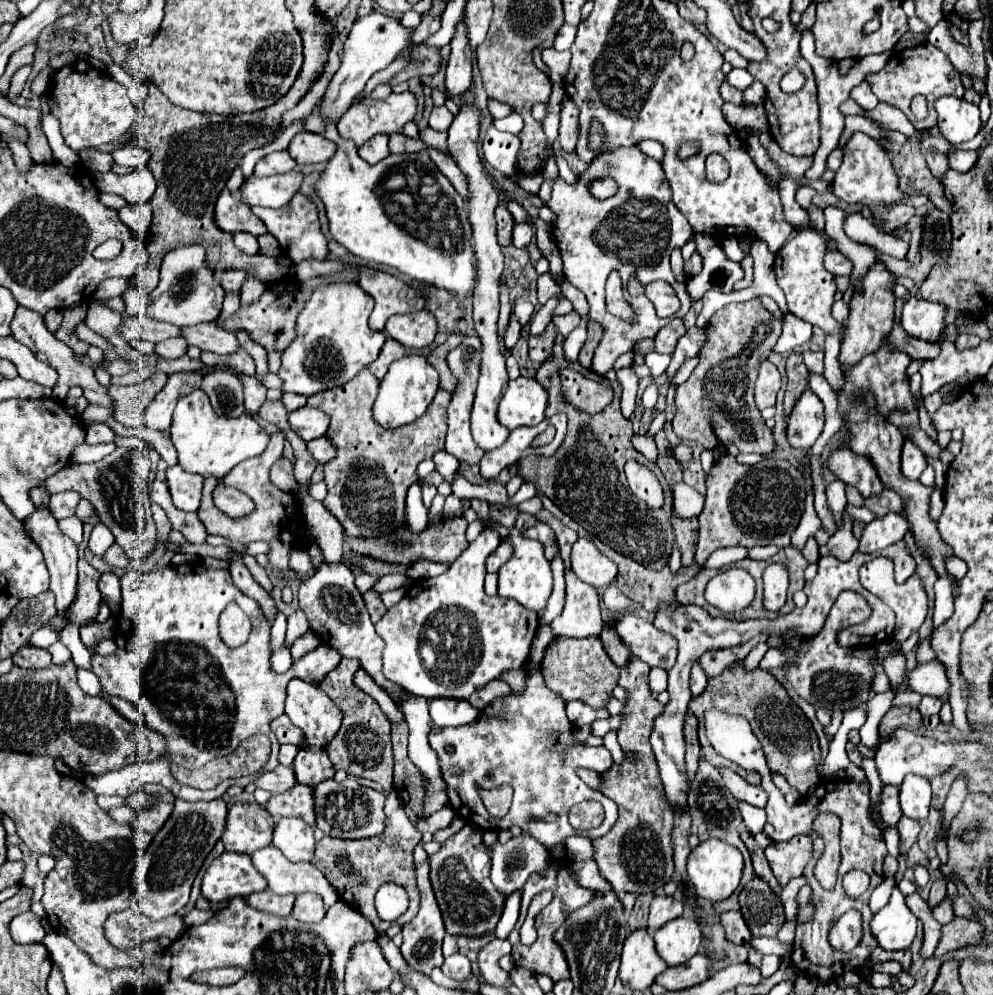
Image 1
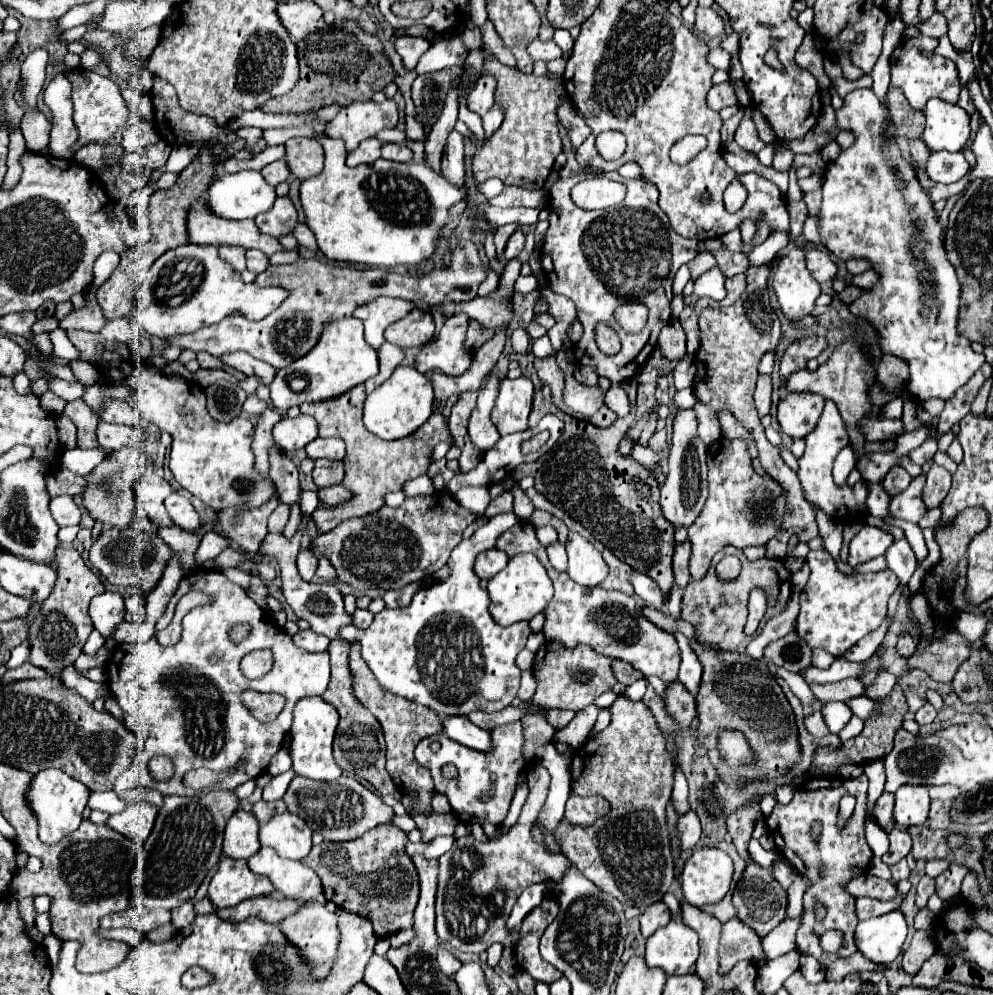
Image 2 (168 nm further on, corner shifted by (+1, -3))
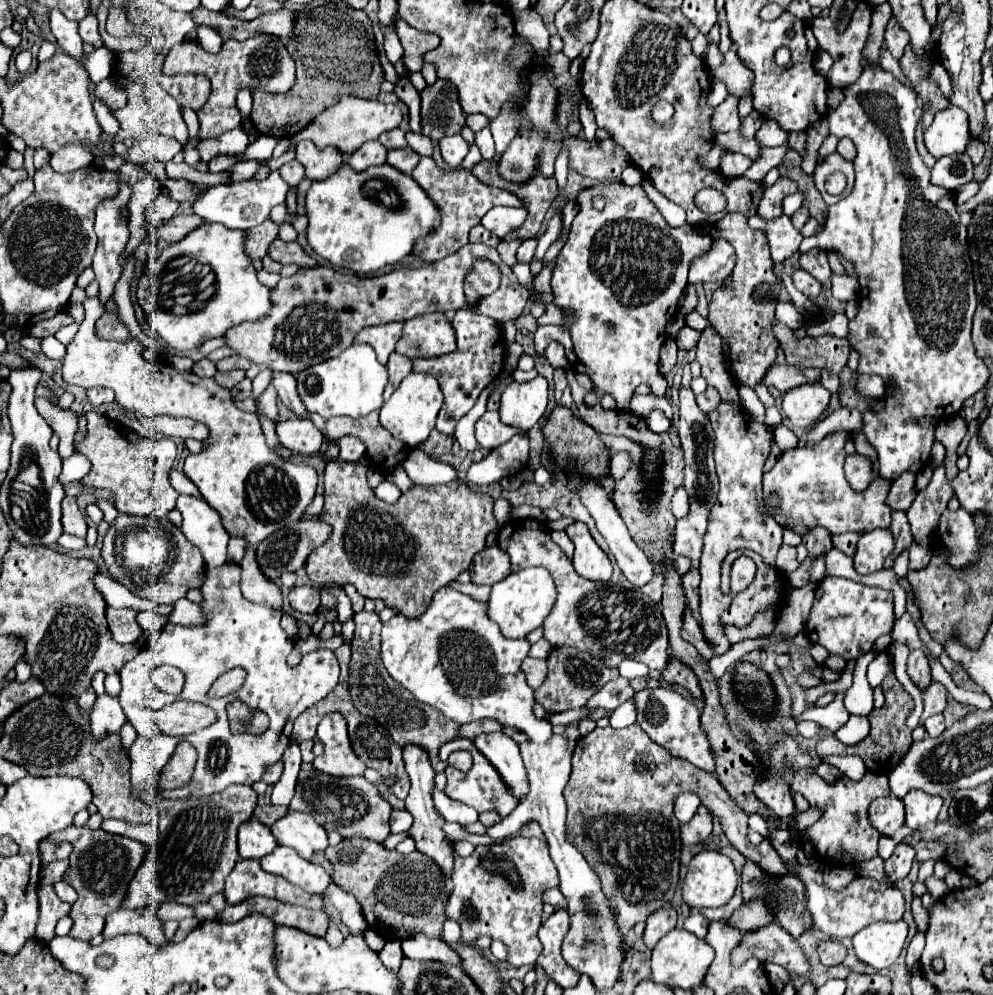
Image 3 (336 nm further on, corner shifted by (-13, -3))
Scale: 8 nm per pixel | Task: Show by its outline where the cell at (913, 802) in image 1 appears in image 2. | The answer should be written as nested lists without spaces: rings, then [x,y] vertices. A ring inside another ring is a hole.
[[[906,783],[896,791],[894,819],[900,827],[922,825],[928,817],[928,809],[930,809],[930,797],[926,785]]]

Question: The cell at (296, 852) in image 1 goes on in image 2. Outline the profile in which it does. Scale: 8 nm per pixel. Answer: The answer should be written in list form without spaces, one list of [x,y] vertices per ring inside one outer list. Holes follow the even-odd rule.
[[[282,813],[260,827],[260,843],[274,847],[284,859],[300,861],[312,849],[312,831],[298,815]]]

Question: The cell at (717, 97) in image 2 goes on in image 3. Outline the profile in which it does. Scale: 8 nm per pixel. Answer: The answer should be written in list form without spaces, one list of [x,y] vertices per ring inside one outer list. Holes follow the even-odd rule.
[[[728,95],[722,105],[714,111],[714,135],[726,133],[726,131],[738,131],[740,129],[740,117],[738,117],[738,97]]]

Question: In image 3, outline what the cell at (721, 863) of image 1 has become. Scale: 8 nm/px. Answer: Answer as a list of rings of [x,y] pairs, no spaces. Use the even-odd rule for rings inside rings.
[[[704,849],[688,863],[682,885],[682,899],[692,909],[726,905],[738,885],[738,875],[730,859],[718,851]]]

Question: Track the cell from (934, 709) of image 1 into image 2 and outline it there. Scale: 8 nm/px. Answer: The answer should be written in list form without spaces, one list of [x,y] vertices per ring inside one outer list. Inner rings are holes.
[[[926,703],[922,709],[916,711],[916,721],[918,721],[920,725],[928,725],[928,723],[932,723],[934,717],[936,717],[936,709],[934,709],[930,703]]]

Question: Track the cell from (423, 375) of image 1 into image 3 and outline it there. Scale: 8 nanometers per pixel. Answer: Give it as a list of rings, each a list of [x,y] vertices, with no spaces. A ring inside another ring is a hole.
[[[410,373],[408,377],[402,379],[398,389],[392,393],[392,397],[380,409],[380,423],[396,439],[400,439],[410,449],[414,449],[422,441],[428,439],[430,431],[434,429],[436,415],[438,415],[440,407],[442,407],[442,391],[440,391],[438,381],[426,373]]]

